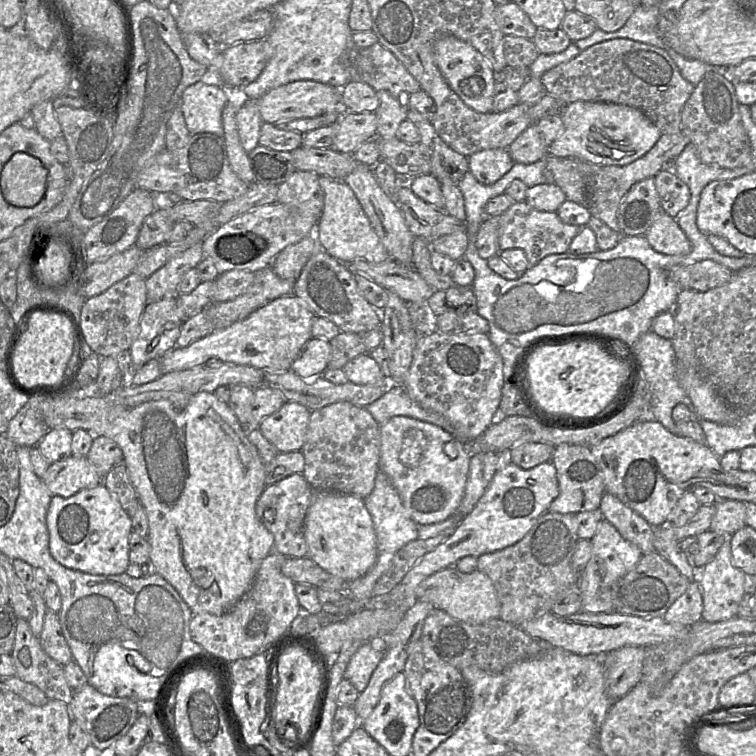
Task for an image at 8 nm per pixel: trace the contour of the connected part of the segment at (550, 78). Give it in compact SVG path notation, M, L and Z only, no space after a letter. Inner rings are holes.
M619 38L597 43L575 58L548 70L541 77L546 93L568 104L576 101L628 105L641 110L662 132L681 131L681 111L695 89L680 73L666 50Z

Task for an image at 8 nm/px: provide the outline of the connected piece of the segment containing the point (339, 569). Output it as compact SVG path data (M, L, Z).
M312 490L312 502L304 520L304 536L307 544L307 557L326 572L345 581L353 581L365 575L376 562L377 536L372 518L365 507L364 499L355 495Z

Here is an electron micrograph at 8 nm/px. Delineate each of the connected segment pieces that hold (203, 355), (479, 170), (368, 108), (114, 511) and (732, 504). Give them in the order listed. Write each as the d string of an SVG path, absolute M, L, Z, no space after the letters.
M293 294L274 299L226 328L214 329L186 347L174 347L160 358L162 373L183 371L204 365L210 360L267 371L289 371L304 344L312 338L314 317L306 303Z
M496 148L476 152L468 158L469 170L482 184L492 185L514 165L508 149Z
M354 78L341 90L341 107L344 112L376 112L379 98L369 84Z
M103 483L68 498L52 496L46 522L50 553L64 567L91 575L125 573L130 564L132 518Z
M717 500L715 505L716 511L711 521L710 530L722 535L733 535L746 525L745 502Z

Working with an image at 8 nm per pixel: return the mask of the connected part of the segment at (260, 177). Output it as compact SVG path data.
M258 144L248 157L256 182L280 185L296 171L289 151L277 151Z

